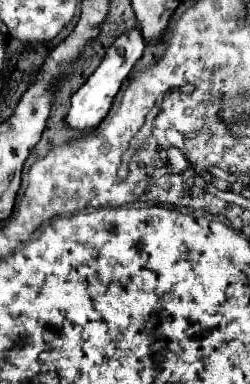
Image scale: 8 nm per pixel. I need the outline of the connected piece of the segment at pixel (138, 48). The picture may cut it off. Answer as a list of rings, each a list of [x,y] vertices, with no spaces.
[[[130,30],[128,34],[122,34],[106,52],[104,60],[100,62],[98,70],[86,80],[86,84],[72,96],[72,104],[70,110],[64,118],[64,126],[70,130],[92,130],[100,124],[100,120],[108,114],[108,108],[112,104],[112,98],[116,96],[116,92],[122,86],[122,80],[132,72],[132,68],[136,66],[136,62],[142,58],[146,44],[144,38],[140,34],[140,30]]]

